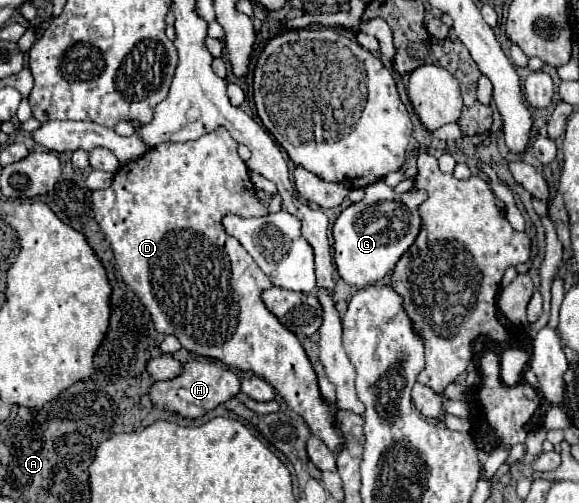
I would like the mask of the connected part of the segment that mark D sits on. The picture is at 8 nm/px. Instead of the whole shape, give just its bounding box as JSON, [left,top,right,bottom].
[92,130,346,454]

